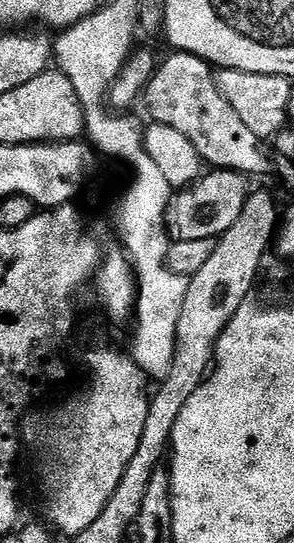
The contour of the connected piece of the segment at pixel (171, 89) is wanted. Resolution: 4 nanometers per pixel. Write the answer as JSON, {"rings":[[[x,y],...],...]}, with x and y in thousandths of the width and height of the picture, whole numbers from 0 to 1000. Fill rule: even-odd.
{"rings":[[[629,94],[585,98],[561,116],[554,110],[534,122],[531,131],[517,136],[517,147],[490,164],[483,190],[503,195],[507,221],[517,227],[578,230],[578,238],[605,238],[605,245],[622,245],[646,260],[646,267],[673,274],[684,295],[711,309],[810,315],[844,326],[871,322],[898,300],[898,285],[884,280],[891,260],[874,249],[850,245],[837,230],[823,230],[823,215],[796,208],[796,193],[782,193],[772,173],[755,166],[752,155],[748,160],[735,155],[735,145],[721,136],[728,136],[728,125],[697,109],[680,109]]]}

